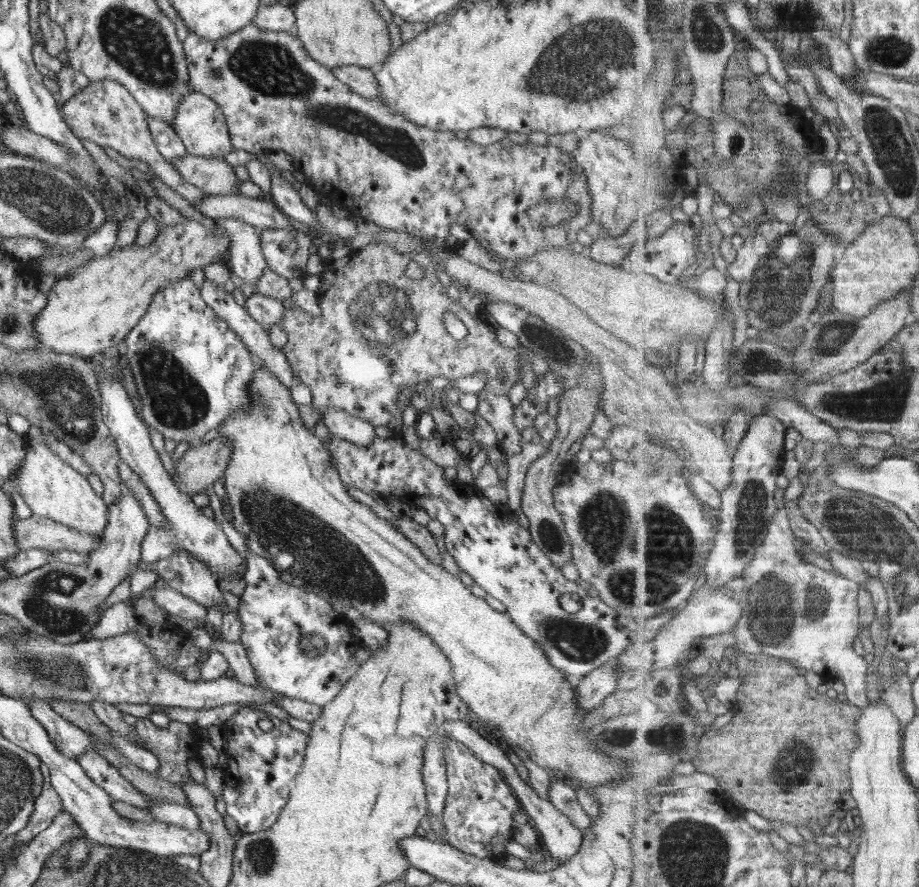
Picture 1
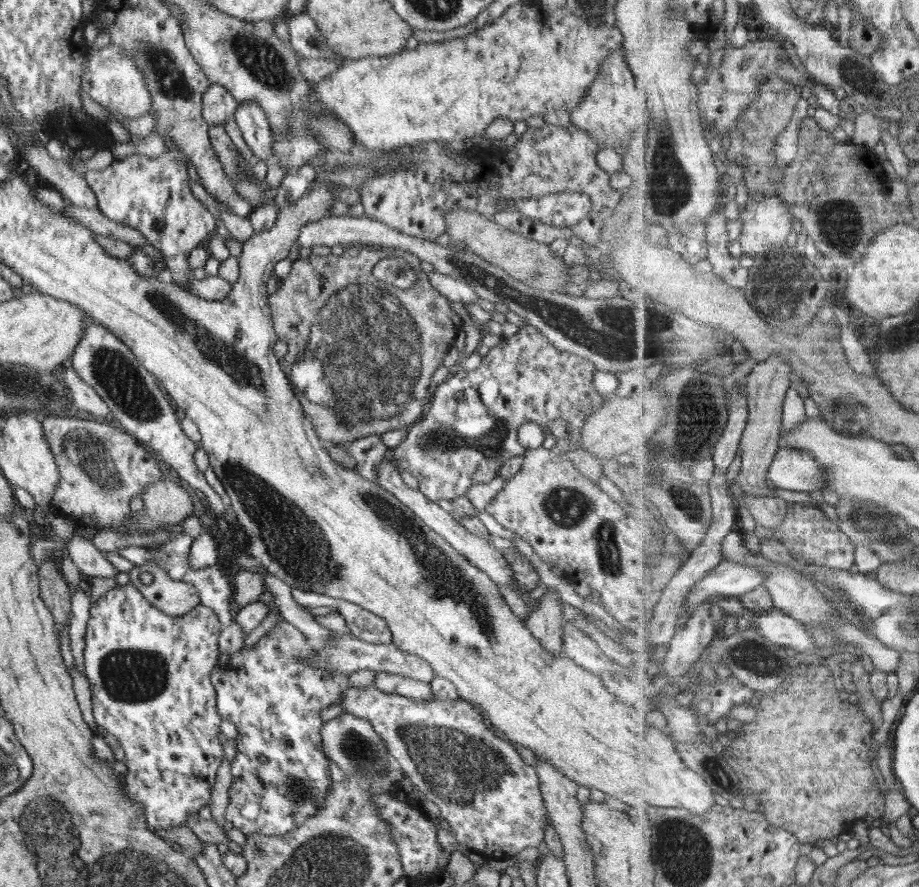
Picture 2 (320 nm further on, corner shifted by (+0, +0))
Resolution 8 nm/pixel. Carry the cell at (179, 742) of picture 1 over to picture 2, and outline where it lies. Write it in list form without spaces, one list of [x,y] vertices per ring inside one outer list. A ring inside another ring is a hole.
[[[115,585],[109,591],[106,591],[90,605],[89,619],[86,621],[85,630],[85,648],[83,648],[83,668],[88,679],[91,693],[91,709],[93,720],[98,728],[103,728],[117,740],[119,746],[123,749],[124,765],[126,772],[122,776],[122,789],[124,795],[139,803],[142,806],[142,815],[145,815],[147,826],[150,828],[173,828],[183,825],[188,816],[196,814],[199,808],[210,804],[211,787],[213,786],[217,769],[224,759],[223,748],[217,738],[219,732],[219,714],[216,710],[215,691],[210,683],[210,672],[215,666],[218,657],[217,640],[223,625],[217,619],[213,612],[201,604],[196,605],[188,614],[171,617],[150,606],[133,585]]]

